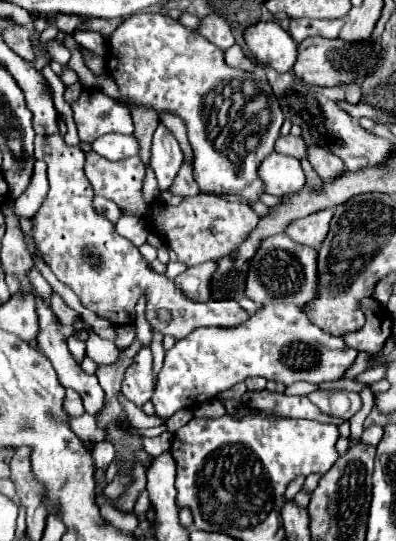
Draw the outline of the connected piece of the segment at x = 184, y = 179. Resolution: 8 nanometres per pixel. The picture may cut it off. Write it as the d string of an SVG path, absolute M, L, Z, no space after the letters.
M182 164L174 184L170 186L170 194L180 196L180 198L188 198L188 196L196 196L200 190L196 186L196 180L192 178L192 166L190 164Z

